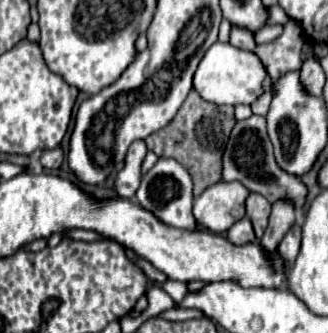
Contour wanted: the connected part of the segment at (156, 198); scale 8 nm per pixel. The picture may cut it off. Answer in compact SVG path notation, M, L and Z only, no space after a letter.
M159 158L159 162L141 178L141 186L135 194L135 200L141 208L149 210L155 214L163 224L175 226L175 228L185 228L185 230L195 230L197 222L193 218L193 182L187 170L173 158Z

